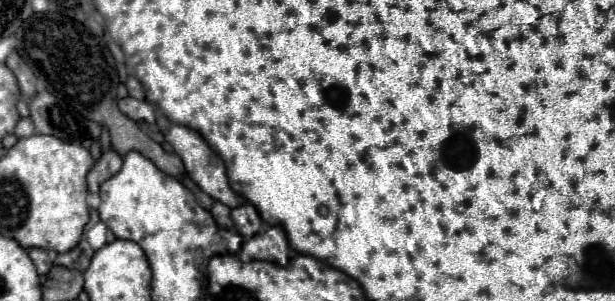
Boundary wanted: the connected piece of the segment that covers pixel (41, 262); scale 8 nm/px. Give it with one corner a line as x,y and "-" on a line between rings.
33,247
33,249
29,249
29,257
33,259
33,263
35,263
35,267
37,267
37,271
39,271
41,275
49,273
49,269
53,267
53,263
49,261
49,257
47,257
47,251
45,251
45,249

